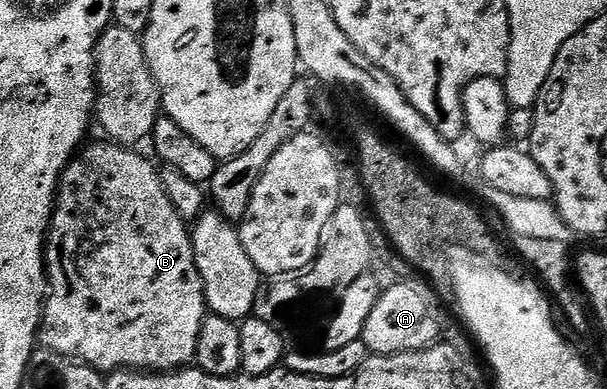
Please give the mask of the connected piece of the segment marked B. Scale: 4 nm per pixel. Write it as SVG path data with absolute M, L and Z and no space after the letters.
M112 141L104 142L93 144L90 142L80 154L70 159L65 172L61 174L61 183L57 186L57 202L53 209L53 217L49 220L45 244L47 294L45 313L41 317L39 343L44 350L67 355L70 359L85 363L102 373L126 369L142 373L180 371L181 368L190 366L197 358L197 338L207 314L205 282L199 277L199 269L195 265L193 236L190 228L179 217L179 213L175 213L171 201L167 201L167 193L161 184L158 168L156 166L153 168L143 156L136 155L133 152L136 150L128 146L118 145Z

